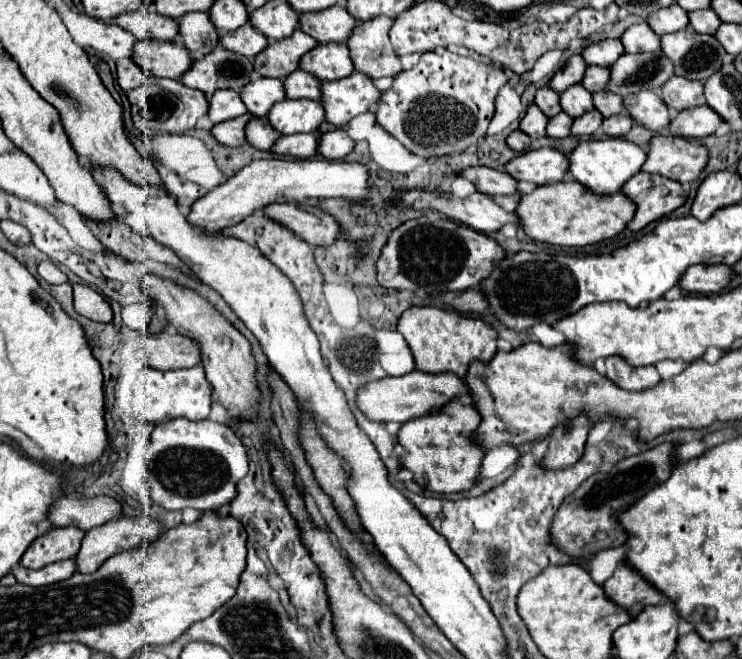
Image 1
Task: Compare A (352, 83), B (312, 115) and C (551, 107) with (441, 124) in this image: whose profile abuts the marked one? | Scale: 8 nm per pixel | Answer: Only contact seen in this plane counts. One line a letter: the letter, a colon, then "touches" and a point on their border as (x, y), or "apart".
A: touches (377, 102)
B: apart
C: apart

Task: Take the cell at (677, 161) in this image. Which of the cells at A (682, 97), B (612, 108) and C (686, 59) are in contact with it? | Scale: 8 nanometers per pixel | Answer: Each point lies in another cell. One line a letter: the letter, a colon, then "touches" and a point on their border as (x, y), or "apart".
A: apart
B: apart
C: apart

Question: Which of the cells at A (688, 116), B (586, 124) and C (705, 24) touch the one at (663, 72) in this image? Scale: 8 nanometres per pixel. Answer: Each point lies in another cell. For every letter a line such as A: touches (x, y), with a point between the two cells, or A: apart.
A: apart
B: apart
C: apart

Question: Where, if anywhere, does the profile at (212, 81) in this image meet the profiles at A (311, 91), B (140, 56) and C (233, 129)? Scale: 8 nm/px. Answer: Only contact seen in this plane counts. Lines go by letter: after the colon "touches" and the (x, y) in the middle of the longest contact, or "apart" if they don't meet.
A: apart
B: touches (188, 69)
C: apart

